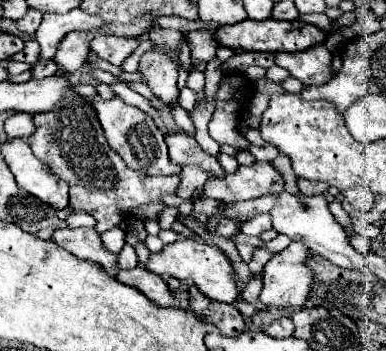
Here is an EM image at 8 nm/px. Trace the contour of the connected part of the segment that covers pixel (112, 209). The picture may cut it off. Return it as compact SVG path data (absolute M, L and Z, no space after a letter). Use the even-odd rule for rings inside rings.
M69 105L61 111L35 115L35 127L35 137L31 135L29 139L35 155L69 185L71 207L85 209L97 219L95 231L99 235L119 227L129 209L137 209L151 201L161 203L163 195L173 195L181 183L179 175L151 177L147 173L129 169L119 153L107 145L101 123L97 121L91 105ZM61 113L65 119L61 119Z

